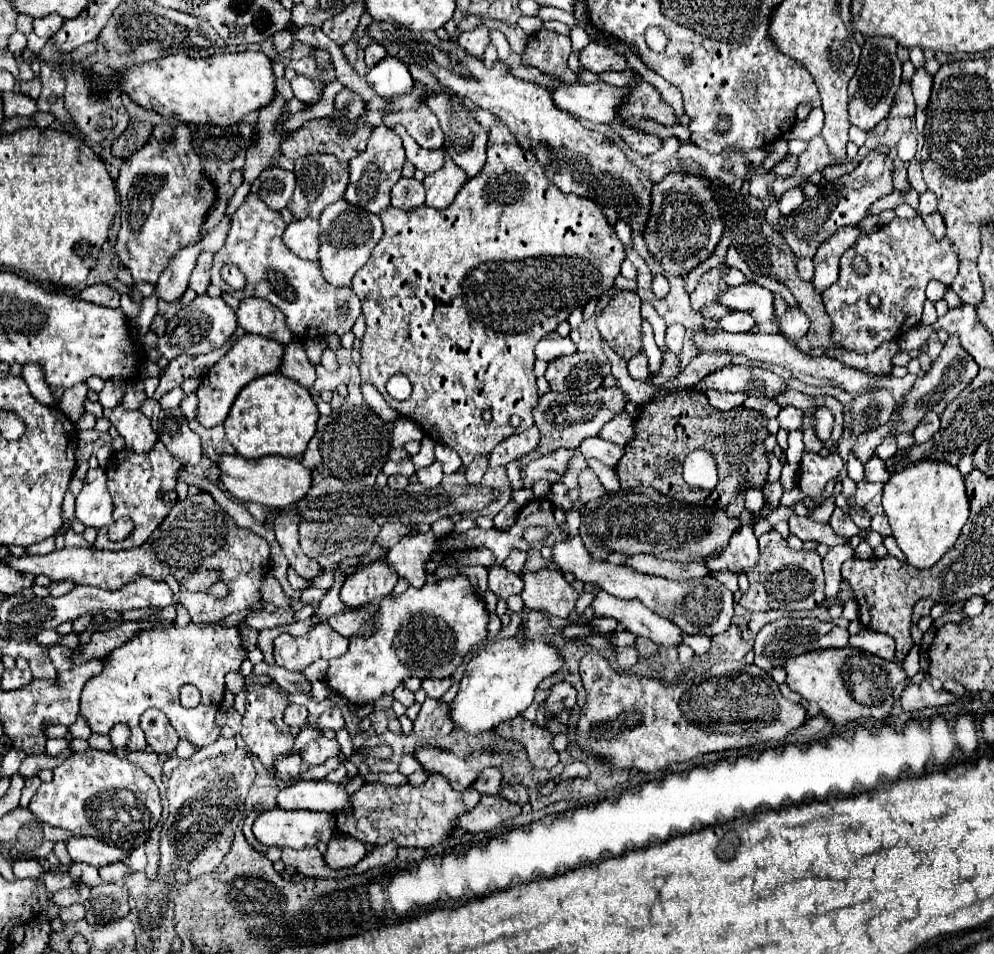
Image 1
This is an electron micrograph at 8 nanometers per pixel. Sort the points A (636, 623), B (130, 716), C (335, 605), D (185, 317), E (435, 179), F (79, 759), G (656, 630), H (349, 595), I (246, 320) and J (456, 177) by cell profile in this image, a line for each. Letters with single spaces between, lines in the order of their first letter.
A G
B
C
D
E J
F
H
I

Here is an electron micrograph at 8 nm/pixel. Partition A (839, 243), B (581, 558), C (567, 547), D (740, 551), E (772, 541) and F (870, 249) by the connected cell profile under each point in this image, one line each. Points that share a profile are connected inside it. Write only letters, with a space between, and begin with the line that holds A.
A
B C
D
E
F

